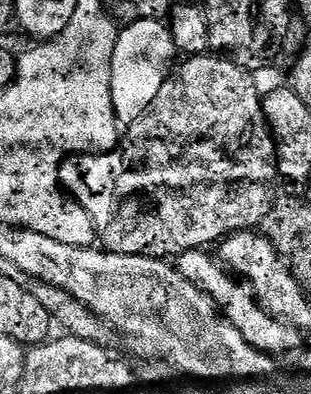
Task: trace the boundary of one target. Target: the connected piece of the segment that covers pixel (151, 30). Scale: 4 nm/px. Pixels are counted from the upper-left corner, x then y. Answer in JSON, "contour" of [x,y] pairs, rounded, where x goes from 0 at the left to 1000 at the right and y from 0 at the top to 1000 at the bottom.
{"contour":[[[460,48],[437,63],[441,89],[386,89],[360,168],[360,236],[376,292],[424,310],[489,269],[543,195],[569,119],[547,74],[508,48]]]}

